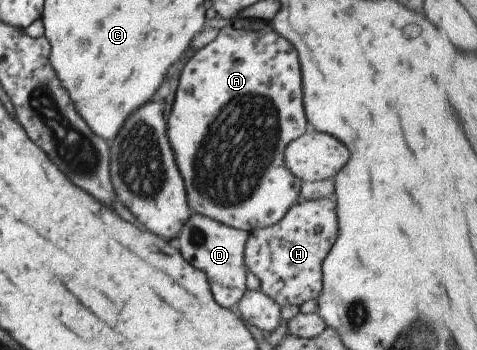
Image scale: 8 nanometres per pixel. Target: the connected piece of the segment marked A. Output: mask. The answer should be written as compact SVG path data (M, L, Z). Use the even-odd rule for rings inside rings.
M237 16L219 30L219 34L213 42L195 52L195 56L185 64L177 86L179 88L177 88L177 94L175 94L175 100L173 100L173 110L170 112L171 116L167 118L167 136L169 144L173 148L173 154L175 154L176 165L182 174L186 186L190 208L193 208L194 213L208 216L221 224L226 224L248 233L253 232L253 230L263 230L277 224L291 210L291 206L295 206L300 200L299 193L303 183L301 179L295 178L287 170L284 156L287 145L291 144L296 138L303 136L307 130L305 108L303 108L303 80L301 80L301 68L299 68L299 60L297 60L297 50L283 36L279 36L267 21Z

